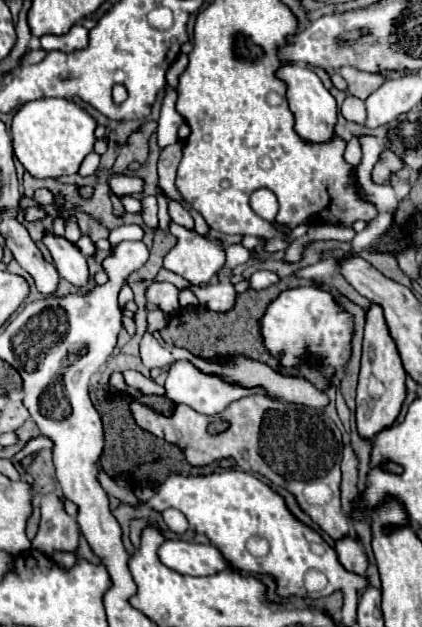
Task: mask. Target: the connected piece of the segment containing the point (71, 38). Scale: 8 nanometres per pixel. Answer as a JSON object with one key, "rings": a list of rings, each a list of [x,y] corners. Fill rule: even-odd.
{"rings":[[[80,23],[74,25],[68,33],[64,35],[42,35],[40,37],[40,47],[44,51],[74,51],[74,49],[84,49],[88,45],[88,29],[82,27]]]}

